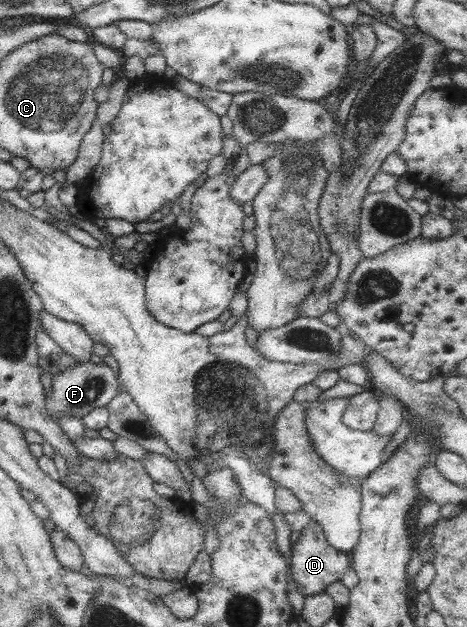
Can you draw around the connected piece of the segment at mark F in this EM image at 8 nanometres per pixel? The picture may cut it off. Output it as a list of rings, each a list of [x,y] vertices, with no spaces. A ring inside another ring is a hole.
[[[86,363],[68,367],[52,376],[50,393],[46,394],[45,410],[55,419],[55,415],[72,416],[82,419],[92,410],[107,407],[107,404],[119,393],[119,376],[106,364]]]

